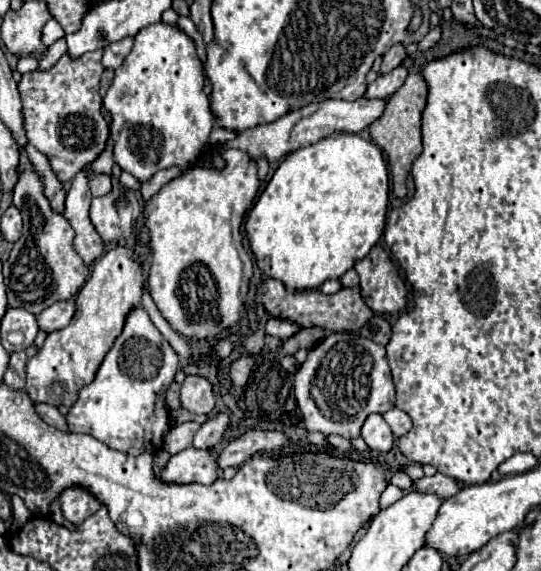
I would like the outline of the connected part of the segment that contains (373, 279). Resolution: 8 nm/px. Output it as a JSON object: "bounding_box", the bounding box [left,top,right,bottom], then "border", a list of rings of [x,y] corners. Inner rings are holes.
{"bounding_box":[355,246,405,314],"border":[[[373,246],[363,260],[357,260],[355,270],[361,278],[361,296],[375,314],[395,314],[405,308],[405,282],[381,246]]]}

